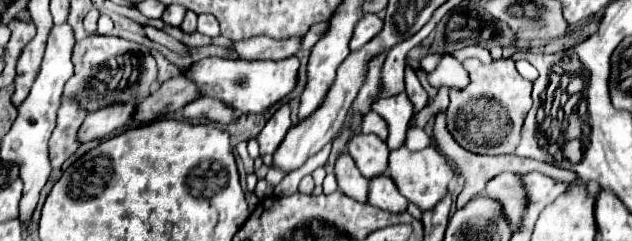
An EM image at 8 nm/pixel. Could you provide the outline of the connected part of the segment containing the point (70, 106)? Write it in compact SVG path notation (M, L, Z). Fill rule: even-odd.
M63 98L61 108L57 112L57 126L49 140L49 156L53 168L59 168L79 148L75 134L83 120L85 120L85 112L81 112L77 102Z

